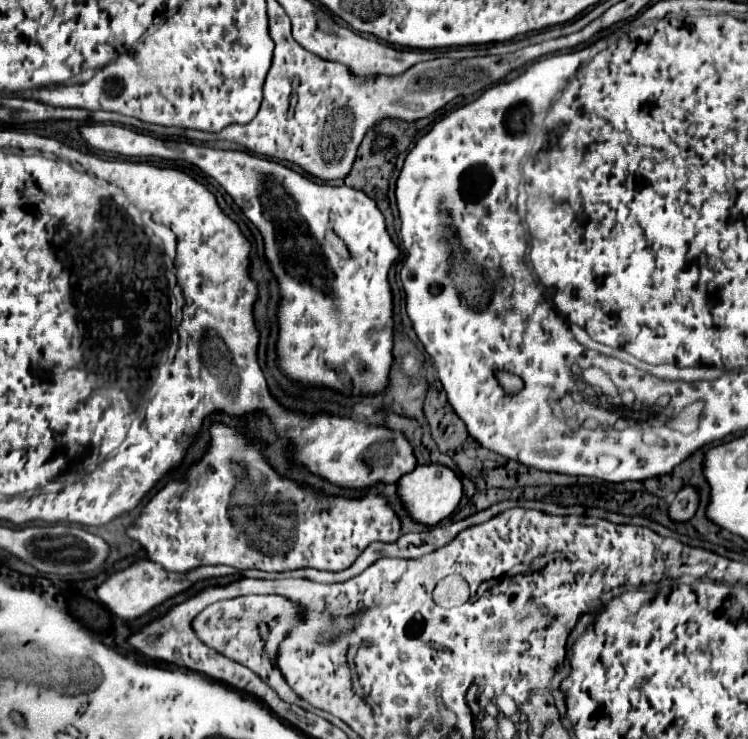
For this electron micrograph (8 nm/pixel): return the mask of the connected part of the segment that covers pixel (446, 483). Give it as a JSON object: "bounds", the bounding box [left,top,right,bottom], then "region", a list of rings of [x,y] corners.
{"bounds":[399,464,461,526],"region":[[[417,464],[413,472],[399,478],[399,496],[405,502],[415,522],[433,526],[443,518],[451,516],[461,500],[461,480],[459,476],[443,464]]]}

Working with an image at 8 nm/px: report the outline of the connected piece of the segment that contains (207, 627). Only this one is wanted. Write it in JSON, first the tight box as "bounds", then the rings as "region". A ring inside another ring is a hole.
{"bounds":[191,596,325,716],"region":[[[239,596],[233,600],[221,600],[221,602],[207,606],[203,612],[199,612],[193,618],[191,626],[203,644],[227,656],[229,660],[245,664],[247,668],[257,672],[257,676],[261,676],[261,680],[265,680],[279,694],[281,700],[289,704],[297,704],[317,716],[325,716],[325,712],[303,702],[289,688],[289,684],[285,682],[285,678],[281,676],[275,664],[277,644],[285,638],[285,632],[289,632],[289,628],[297,622],[297,614],[299,614],[299,606],[295,606],[293,602],[281,596]]]}

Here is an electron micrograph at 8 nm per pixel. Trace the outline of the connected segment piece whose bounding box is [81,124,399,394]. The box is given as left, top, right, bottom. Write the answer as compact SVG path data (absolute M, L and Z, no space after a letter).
M87 124L81 128L81 136L103 152L128 158L157 156L165 160L185 160L215 178L243 214L261 230L265 256L279 280L281 302L277 316L281 332L277 352L281 370L293 380L317 386L325 384L345 394L377 394L385 390L393 360L393 298L387 272L399 252L385 230L383 214L365 192L349 186L313 182L285 164L243 150L213 150L185 140L161 140L119 124Z

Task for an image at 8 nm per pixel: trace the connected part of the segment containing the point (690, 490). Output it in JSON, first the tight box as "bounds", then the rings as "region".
{"bounds":[669,486,699,522],"region":[[[683,486],[669,506],[669,516],[675,522],[685,522],[693,518],[699,508],[699,490],[695,486]]]}

